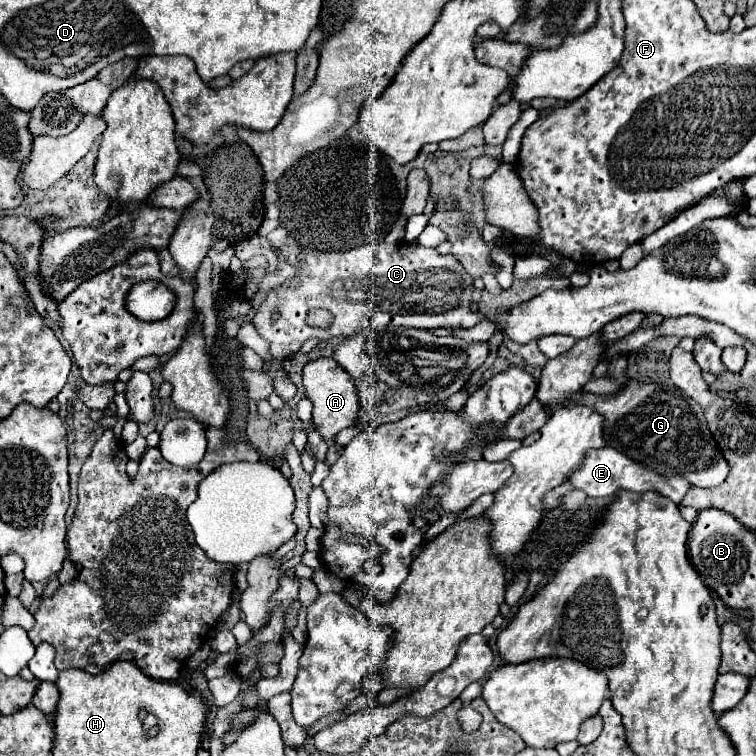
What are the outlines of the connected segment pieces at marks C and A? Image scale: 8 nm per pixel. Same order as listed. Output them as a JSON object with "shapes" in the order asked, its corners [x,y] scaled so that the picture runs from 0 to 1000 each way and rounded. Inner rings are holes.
{"shapes":[[[[485,323],[459,333],[422,336],[409,339],[406,349],[393,360],[398,370],[396,381],[358,386],[353,397],[340,410],[335,429],[340,439],[358,452],[358,468],[364,474],[377,474],[388,466],[396,466],[401,452],[409,447],[433,450],[440,444],[462,444],[467,437],[478,434],[507,434],[507,431],[546,431],[546,434],[626,434],[639,426],[644,418],[626,407],[626,368],[615,360],[610,347],[597,336],[581,336],[575,328],[560,325],[530,325],[530,323]],[[417,407],[435,410],[443,421],[435,437],[414,434],[406,429],[406,415]],[[369,413],[369,421],[361,426],[358,415]]],[[[419,474],[419,476],[411,476],[401,487],[401,511],[403,511],[403,521],[414,532],[414,561],[417,561],[417,566],[425,571],[425,577],[435,587],[440,587],[443,574],[454,566],[467,563],[472,556],[475,524],[472,524],[472,513],[470,513],[467,500],[440,474]]]]}

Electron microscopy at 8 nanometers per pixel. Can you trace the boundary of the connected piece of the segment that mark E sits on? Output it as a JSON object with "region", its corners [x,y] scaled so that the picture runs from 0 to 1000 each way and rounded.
{"region":[[[800,590],[800,593],[792,593],[792,595],[779,595],[774,608],[766,614],[763,622],[755,624],[755,630],[747,638],[758,640],[758,646],[763,646],[763,648],[771,648],[782,659],[803,659],[821,646],[835,648],[835,651],[869,648],[872,653],[888,659],[893,667],[898,667],[898,661],[911,648],[911,640],[903,632],[893,632],[893,630],[890,632],[869,632],[869,627],[864,622],[832,608],[827,601],[819,601],[808,590]]]}

